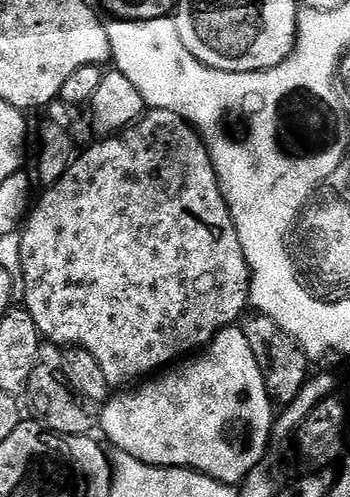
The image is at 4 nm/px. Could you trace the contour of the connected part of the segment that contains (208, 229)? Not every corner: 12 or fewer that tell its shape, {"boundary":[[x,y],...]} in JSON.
{"boundary":[[149,109],[19,231],[22,306],[124,388],[250,306],[208,147]]}

